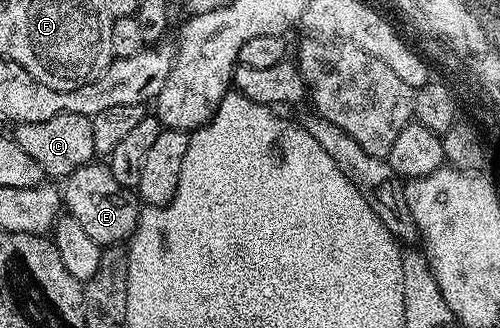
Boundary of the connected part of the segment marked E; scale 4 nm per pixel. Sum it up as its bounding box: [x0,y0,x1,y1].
[62,161,142,248]

